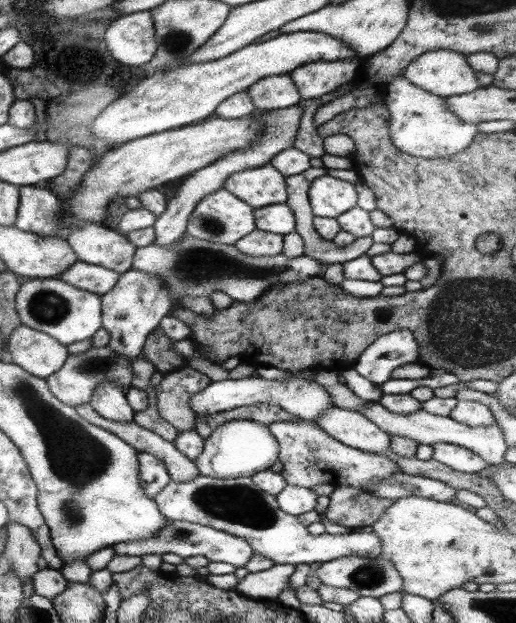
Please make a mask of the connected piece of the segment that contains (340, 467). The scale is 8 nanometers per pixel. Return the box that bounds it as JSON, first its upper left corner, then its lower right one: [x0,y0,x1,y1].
[250,418,401,497]

